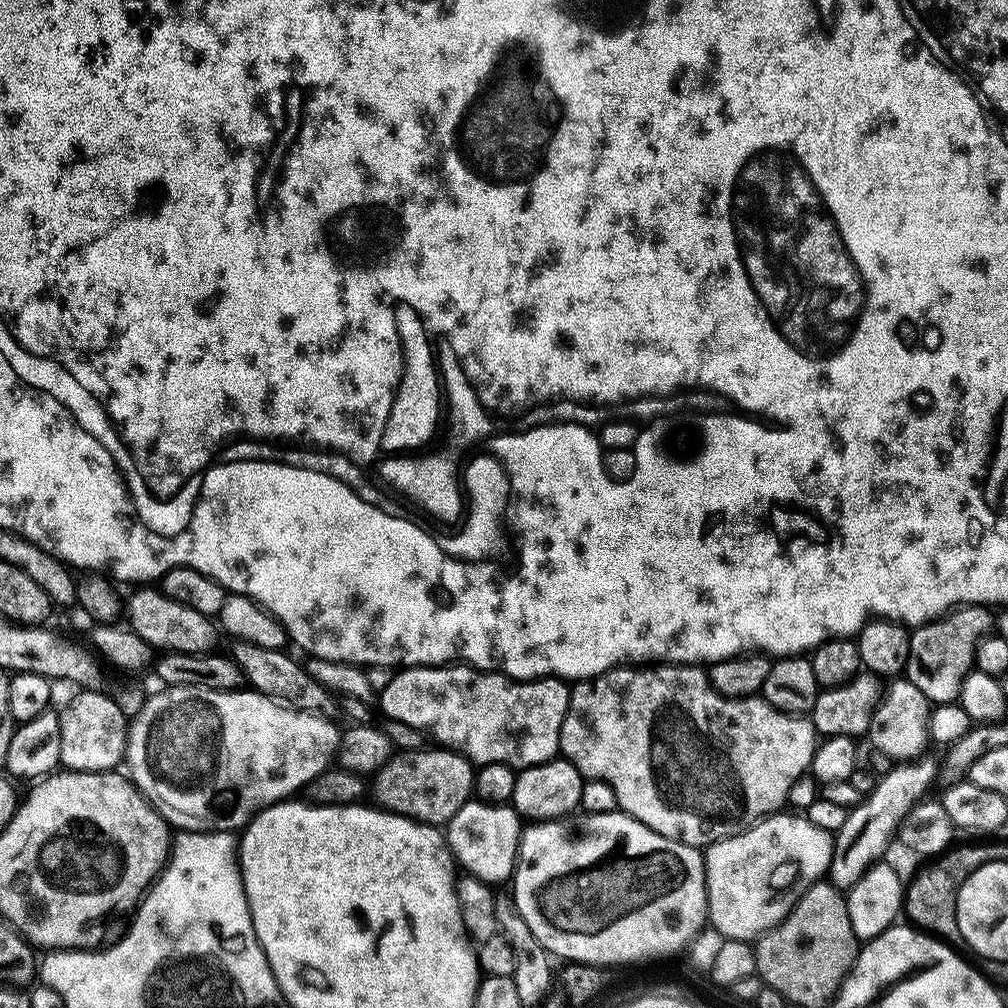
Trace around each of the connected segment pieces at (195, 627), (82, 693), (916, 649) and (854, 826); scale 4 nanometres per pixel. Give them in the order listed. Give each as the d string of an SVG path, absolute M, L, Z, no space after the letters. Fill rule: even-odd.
M140 586L133 592L136 593L126 600L126 624L152 649L193 654L204 654L211 649L208 647L215 642L218 628L209 617L198 614L198 610L190 610L190 606L182 606L182 602L174 602L174 598L170 598L156 586Z
M80 690L77 691L77 696L65 706L64 709L59 709L60 717L60 764L69 772L110 772L119 769L125 763L126 753L128 750L128 726L130 723L129 717L124 717L125 709L121 707L115 699L112 700L108 696L103 696L103 691L100 690Z
M960 606L911 633L906 678L933 705L950 704L959 697L965 676L974 668L976 643L993 631L994 616L988 612L984 606Z
M927 756L915 762L895 765L884 775L874 790L848 813L842 830L835 833L831 866L828 871L829 881L841 890L847 890L857 883L872 866L877 863L891 838L895 837L899 824L905 814L919 803L926 795L926 790L936 776L936 766Z

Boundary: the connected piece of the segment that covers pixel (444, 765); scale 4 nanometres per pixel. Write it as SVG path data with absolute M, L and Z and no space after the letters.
M428 746L421 751L401 751L375 773L379 807L409 820L433 826L447 825L474 796L476 772L467 756L443 746Z

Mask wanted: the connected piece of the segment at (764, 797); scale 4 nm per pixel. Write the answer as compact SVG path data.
M673 664L671 666L621 666L619 668L611 668L608 672L602 673L600 676L594 676L587 680L577 680L571 685L568 694L568 709L566 710L566 718L562 722L562 734L560 735L560 752L563 759L568 760L579 770L581 776L585 780L601 780L610 786L610 790L614 790L616 802L619 811L625 812L628 816L633 816L638 822L642 822L650 830L654 830L658 834L662 834L671 840L682 842L691 848L703 849L705 846L714 843L715 840L725 840L727 836L737 836L739 832L743 832L746 828L751 828L758 820L764 819L766 816L779 813L780 807L788 804L788 795L794 786L794 782L798 782L800 777L805 775L812 767L812 759L814 758L818 747L818 733L813 726L811 719L804 714L793 714L778 710L770 701L761 698L759 695L754 696L723 696L722 693L714 687L712 681L708 678L708 673L703 667L694 664Z

